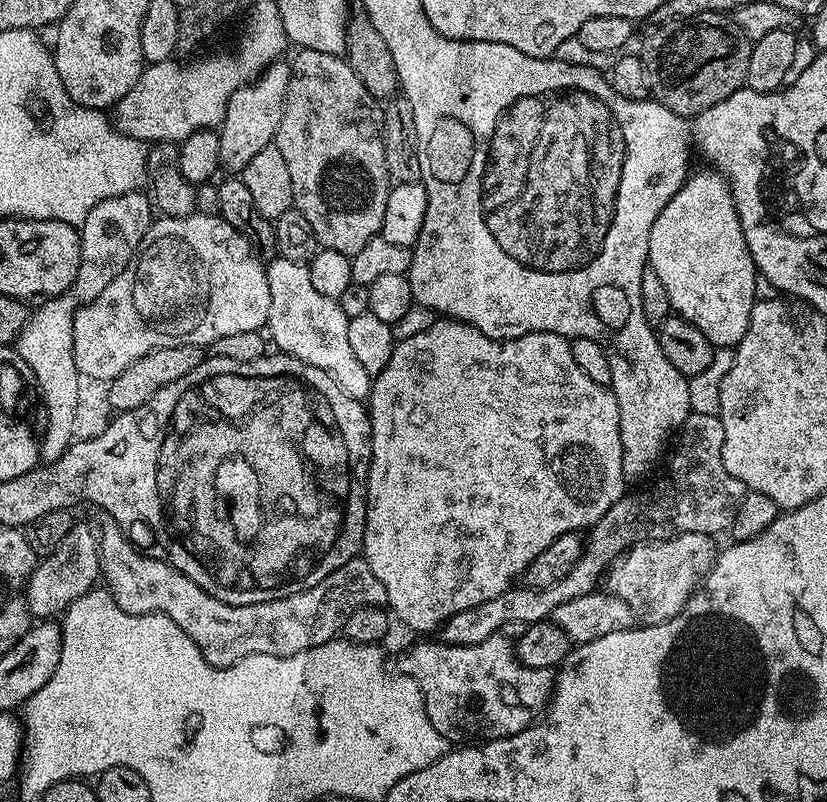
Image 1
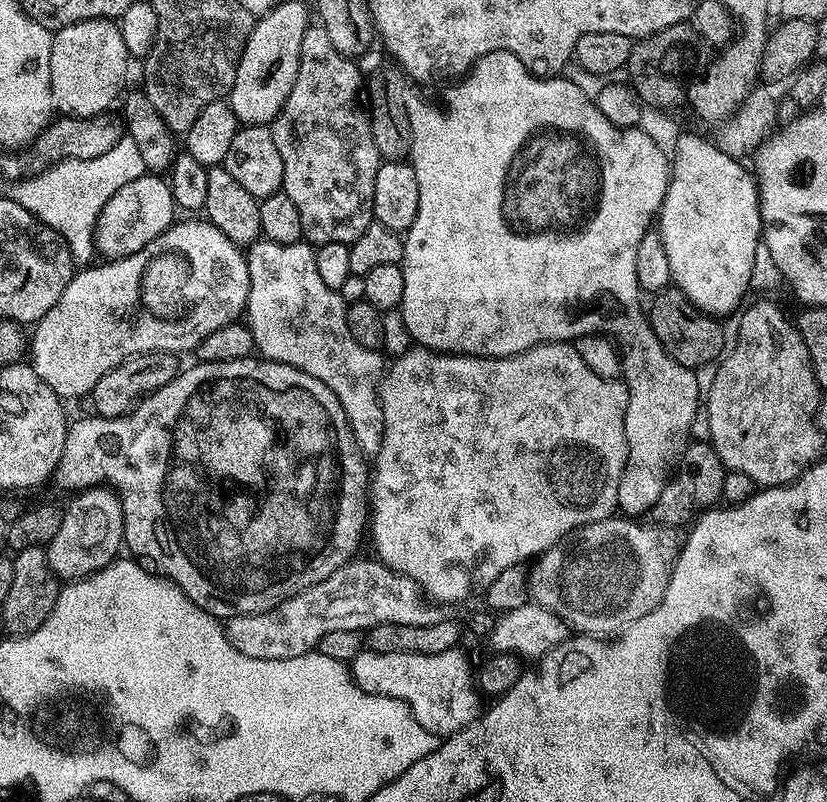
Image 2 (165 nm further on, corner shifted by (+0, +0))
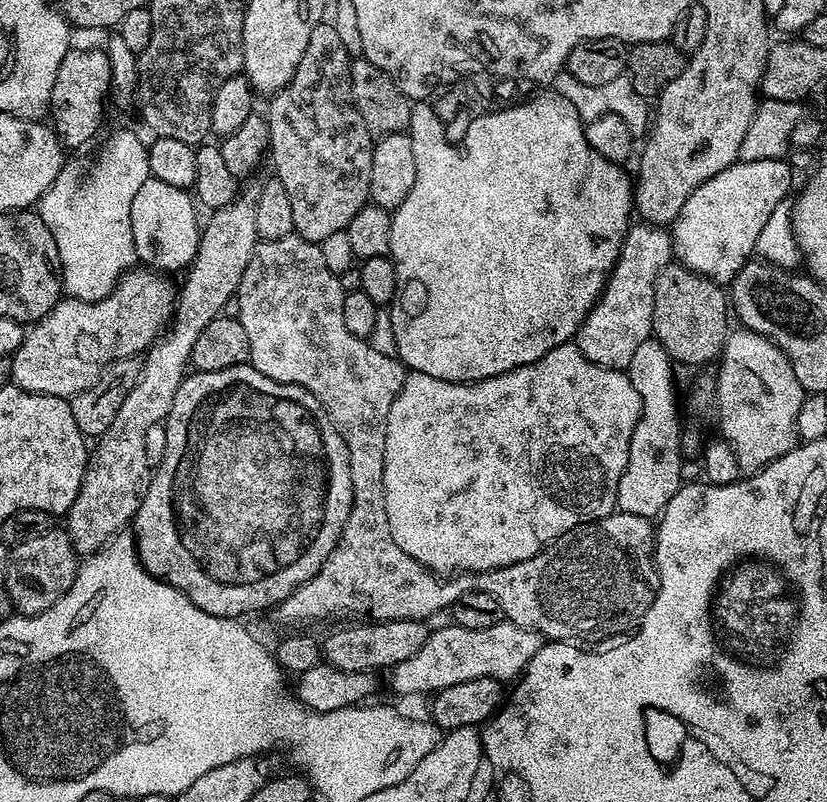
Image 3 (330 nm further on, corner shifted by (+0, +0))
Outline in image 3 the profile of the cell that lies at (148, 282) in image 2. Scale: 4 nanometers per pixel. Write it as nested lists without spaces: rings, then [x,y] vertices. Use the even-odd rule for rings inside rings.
[[[129,270],[120,277],[116,288],[106,298],[95,300],[92,304],[85,300],[61,299],[40,320],[27,329],[20,349],[10,358],[10,380],[15,387],[27,392],[37,392],[47,396],[57,396],[68,400],[82,394],[91,386],[103,368],[113,360],[124,360],[127,356],[147,353],[148,349],[160,339],[167,329],[172,312],[176,308],[177,285],[171,284],[167,275],[156,270],[136,272]]]

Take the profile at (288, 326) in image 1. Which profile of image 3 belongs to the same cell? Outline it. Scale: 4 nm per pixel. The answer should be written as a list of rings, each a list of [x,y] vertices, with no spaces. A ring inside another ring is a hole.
[[[293,234],[281,240],[265,240],[257,243],[256,248],[252,252],[250,262],[246,266],[246,274],[242,274],[240,291],[235,295],[238,300],[238,310],[240,311],[239,319],[242,322],[242,327],[246,330],[246,338],[252,340],[250,342],[250,354],[248,355],[252,367],[257,368],[262,374],[266,374],[266,378],[274,378],[283,384],[293,384],[294,386],[302,386],[306,390],[310,390],[310,394],[314,394],[314,398],[319,402],[320,407],[324,408],[328,417],[332,419],[332,425],[336,427],[338,434],[342,434],[342,442],[346,442],[346,450],[350,458],[352,509],[346,518],[346,526],[342,530],[340,540],[334,546],[330,558],[326,558],[322,570],[318,570],[318,574],[314,574],[314,578],[310,578],[302,586],[298,586],[298,590],[294,590],[285,600],[275,605],[274,613],[276,612],[277,622],[280,624],[306,624],[310,620],[328,620],[331,616],[336,615],[356,616],[352,618],[367,618],[372,622],[378,620],[427,621],[429,619],[428,616],[434,615],[435,612],[440,612],[443,608],[444,611],[451,609],[454,601],[458,598],[462,598],[462,594],[466,594],[470,590],[482,590],[486,594],[494,594],[494,598],[498,598],[498,606],[502,606],[504,620],[507,621],[507,623],[517,624],[523,628],[530,629],[532,632],[538,632],[541,637],[547,638],[552,642],[576,642],[579,641],[579,636],[616,636],[619,632],[630,631],[635,624],[637,627],[637,625],[643,621],[649,606],[652,605],[652,597],[654,595],[653,585],[648,585],[648,580],[644,577],[643,570],[640,569],[644,564],[644,559],[646,559],[647,556],[649,559],[650,549],[654,544],[654,524],[647,516],[626,514],[625,512],[617,510],[610,516],[603,516],[600,520],[579,524],[577,528],[572,528],[566,534],[562,534],[558,539],[552,541],[552,543],[545,544],[542,551],[538,554],[534,554],[534,558],[526,558],[522,562],[514,562],[510,566],[502,566],[501,568],[495,568],[489,572],[462,572],[449,575],[447,578],[441,578],[437,573],[419,564],[414,558],[410,558],[410,554],[406,554],[402,550],[402,546],[398,546],[398,542],[394,542],[394,538],[390,534],[390,522],[386,518],[386,498],[384,497],[386,418],[390,418],[390,406],[394,402],[398,390],[402,390],[406,369],[396,356],[378,354],[378,350],[374,350],[374,346],[369,344],[367,340],[358,338],[354,334],[350,334],[350,330],[346,330],[346,321],[342,319],[344,293],[340,285],[339,276],[334,275],[330,270],[330,266],[326,266],[326,261],[322,258],[320,245],[312,244],[309,240],[304,240],[300,236]],[[288,324],[300,324],[300,340],[284,340],[288,336]],[[267,331],[270,335],[277,336],[280,340],[264,340],[268,336]]]

